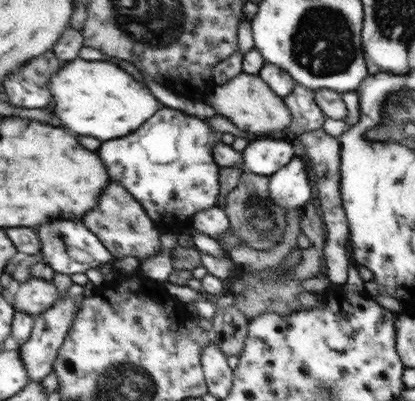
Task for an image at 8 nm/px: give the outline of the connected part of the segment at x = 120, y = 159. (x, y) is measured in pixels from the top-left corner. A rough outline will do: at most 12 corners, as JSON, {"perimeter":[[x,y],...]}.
{"perimeter":[[160,107],[99,155],[159,231],[219,202],[221,133]]}

